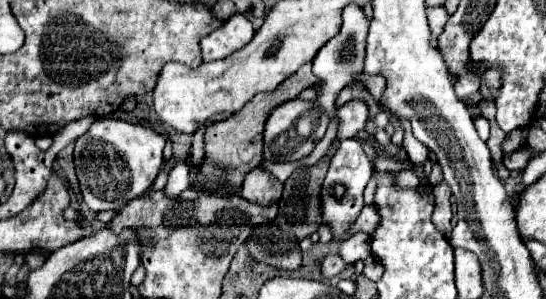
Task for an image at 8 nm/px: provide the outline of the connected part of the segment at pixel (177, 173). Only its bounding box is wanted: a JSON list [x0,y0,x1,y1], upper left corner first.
[165,162,189,196]

